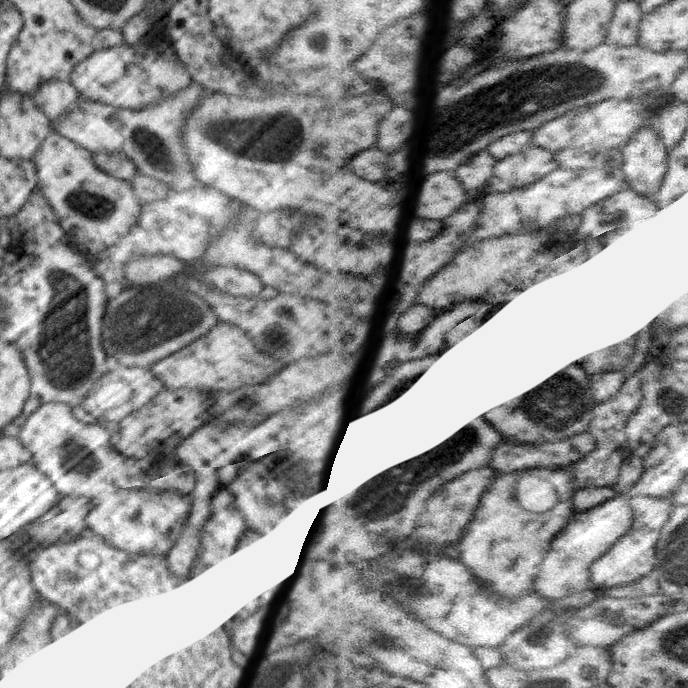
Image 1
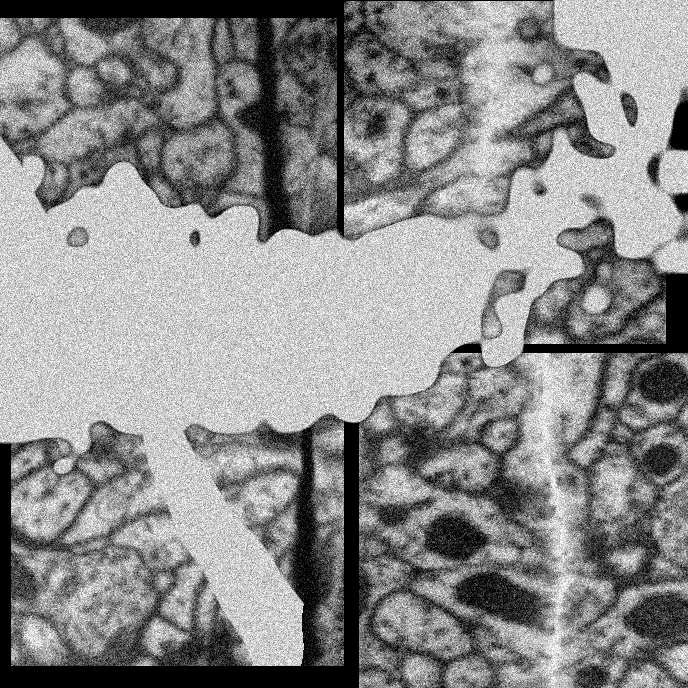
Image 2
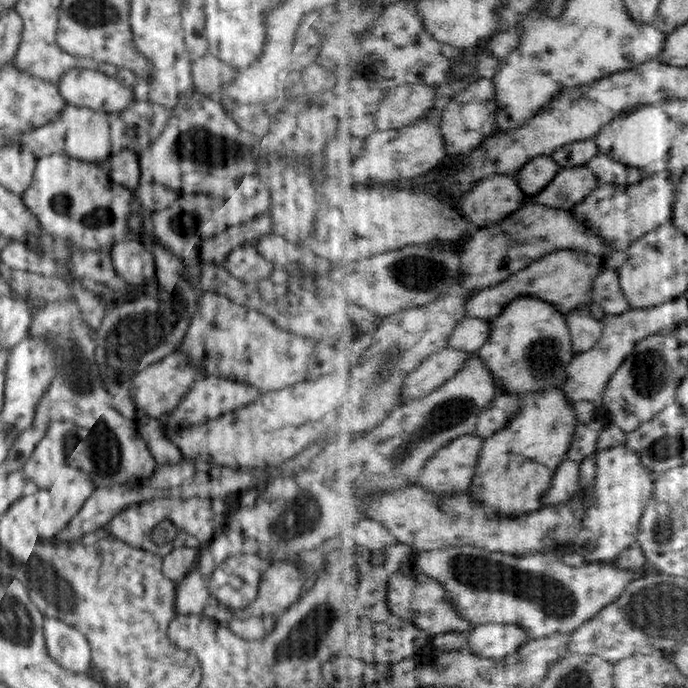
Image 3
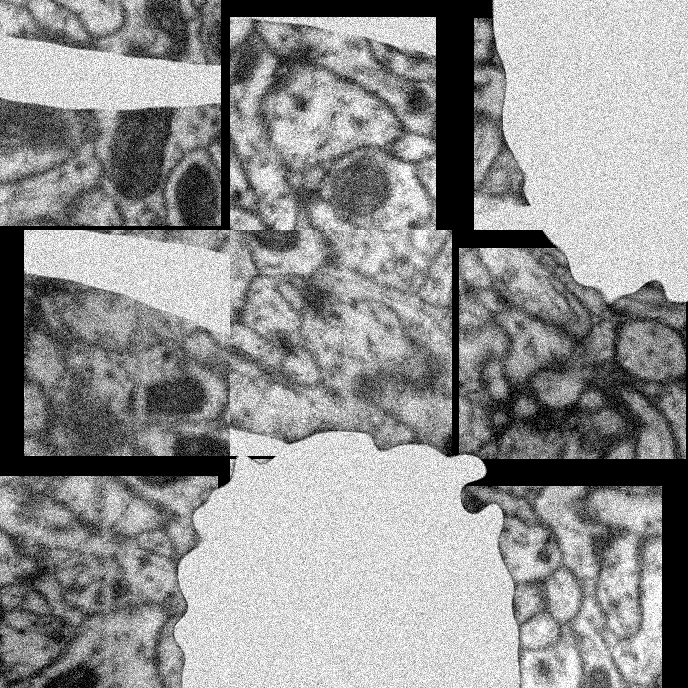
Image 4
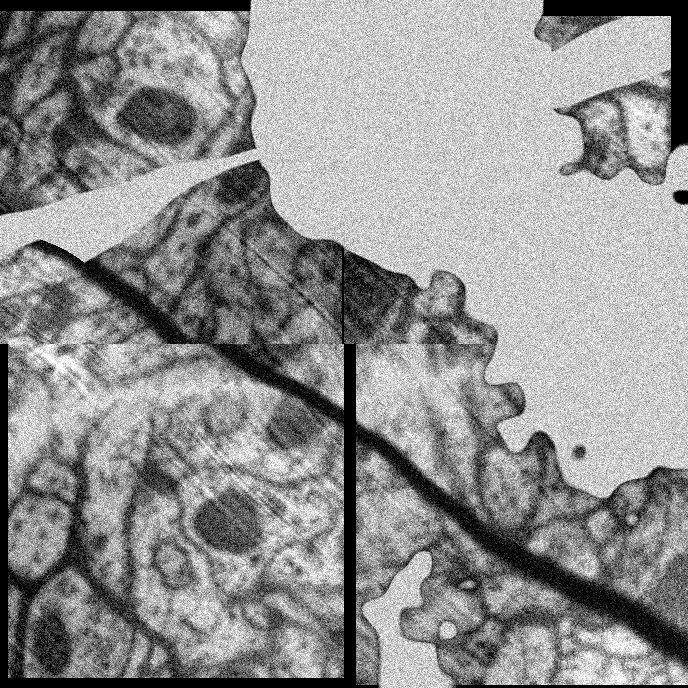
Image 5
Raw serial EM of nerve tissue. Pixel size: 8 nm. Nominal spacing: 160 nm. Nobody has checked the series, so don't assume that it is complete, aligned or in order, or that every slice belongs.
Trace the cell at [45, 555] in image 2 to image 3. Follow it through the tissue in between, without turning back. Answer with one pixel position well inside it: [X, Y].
[116, 596]

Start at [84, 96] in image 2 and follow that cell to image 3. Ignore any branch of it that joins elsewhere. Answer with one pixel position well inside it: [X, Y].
[91, 89]

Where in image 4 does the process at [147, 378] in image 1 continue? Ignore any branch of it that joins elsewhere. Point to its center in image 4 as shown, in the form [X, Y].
[94, 209]

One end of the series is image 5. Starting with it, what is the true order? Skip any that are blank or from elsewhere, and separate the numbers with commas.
5, 4, 1, 3, 2

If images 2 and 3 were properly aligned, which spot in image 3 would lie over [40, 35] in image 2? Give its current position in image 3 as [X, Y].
[10, 29]

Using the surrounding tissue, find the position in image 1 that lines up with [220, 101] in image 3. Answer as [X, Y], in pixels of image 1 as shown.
[212, 82]

